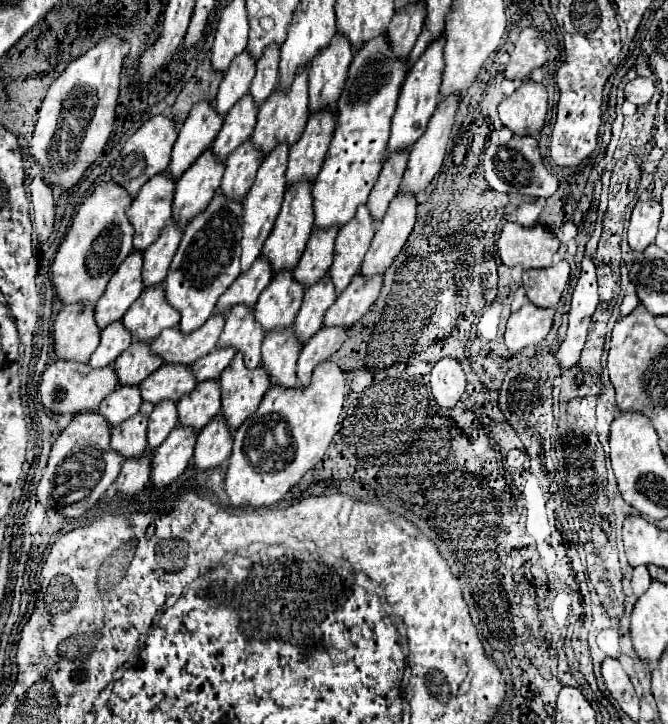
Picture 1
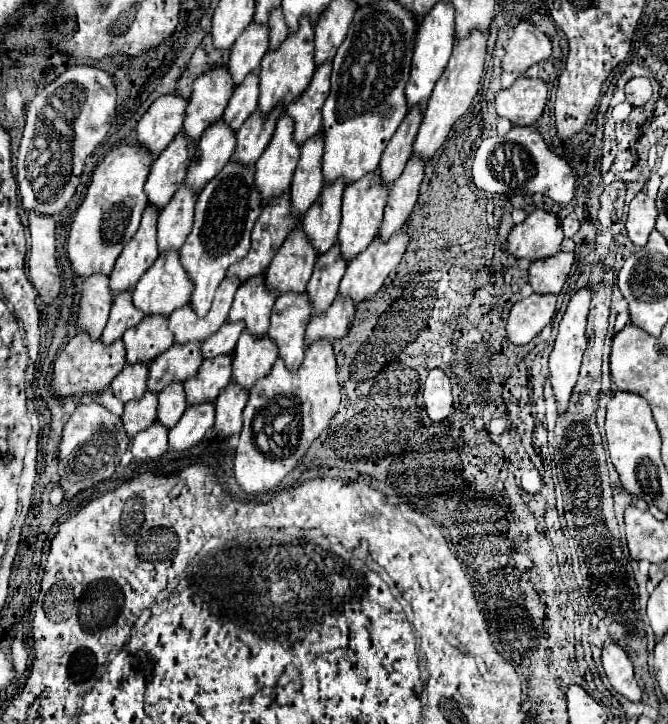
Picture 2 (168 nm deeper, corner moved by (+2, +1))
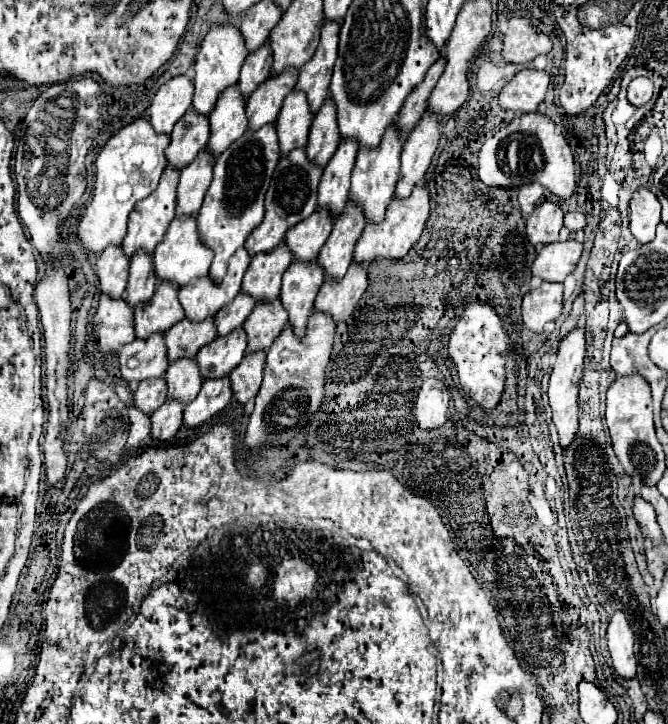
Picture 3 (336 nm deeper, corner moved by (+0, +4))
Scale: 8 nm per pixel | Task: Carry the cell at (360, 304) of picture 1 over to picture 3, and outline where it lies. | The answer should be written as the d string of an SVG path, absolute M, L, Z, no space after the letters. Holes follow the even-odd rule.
M416 186L412 196L392 198L382 224L366 224L362 236L358 238L358 244L356 244L356 250L354 250L354 260L366 264L366 262L370 262L372 258L378 258L378 256L390 256L390 258L406 256L406 252L418 242L428 216L430 216L430 194L428 194L426 188Z

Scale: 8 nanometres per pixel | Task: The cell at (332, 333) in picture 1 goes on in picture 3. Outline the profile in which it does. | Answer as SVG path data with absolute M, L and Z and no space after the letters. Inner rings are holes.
M350 264L346 276L342 280L324 280L322 288L318 290L314 308L332 314L334 320L346 320L356 302L368 288L366 268L358 268L358 264Z

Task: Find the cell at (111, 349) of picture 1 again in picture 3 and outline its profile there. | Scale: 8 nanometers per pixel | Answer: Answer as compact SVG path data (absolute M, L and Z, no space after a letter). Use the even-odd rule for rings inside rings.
M138 252L138 256L132 256L130 262L126 302L130 306L136 306L138 302L148 302L156 290L156 282L158 280L154 280L152 256L146 256L146 252Z

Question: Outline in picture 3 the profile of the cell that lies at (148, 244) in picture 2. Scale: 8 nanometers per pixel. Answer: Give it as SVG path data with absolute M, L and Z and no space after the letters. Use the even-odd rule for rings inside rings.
M168 164L162 172L162 180L158 184L158 188L146 198L140 200L134 210L130 212L130 220L128 220L128 234L124 238L124 252L128 256L132 256L136 250L146 250L148 254L154 252L158 240L162 240L162 236L166 234L166 228L170 226L170 222L174 220L174 200L176 200L176 186L178 186L178 176L180 170L174 168L172 164Z

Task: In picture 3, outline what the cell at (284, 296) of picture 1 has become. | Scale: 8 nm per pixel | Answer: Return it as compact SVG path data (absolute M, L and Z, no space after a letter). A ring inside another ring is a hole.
M314 210L306 220L298 222L290 232L286 232L286 244L298 260L312 260L318 256L326 238L332 232L334 220L326 212Z

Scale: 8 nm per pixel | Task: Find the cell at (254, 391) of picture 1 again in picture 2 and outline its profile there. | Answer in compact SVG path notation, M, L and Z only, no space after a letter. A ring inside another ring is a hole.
M242 331L232 355L232 383L250 391L258 379L268 375L276 357L276 345L268 335L264 339L256 339L248 331Z

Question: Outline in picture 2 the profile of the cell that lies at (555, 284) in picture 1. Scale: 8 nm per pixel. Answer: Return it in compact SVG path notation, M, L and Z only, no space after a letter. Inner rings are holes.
M556 253L548 259L532 261L528 269L528 283L538 295L558 295L568 279L574 263L574 253Z

